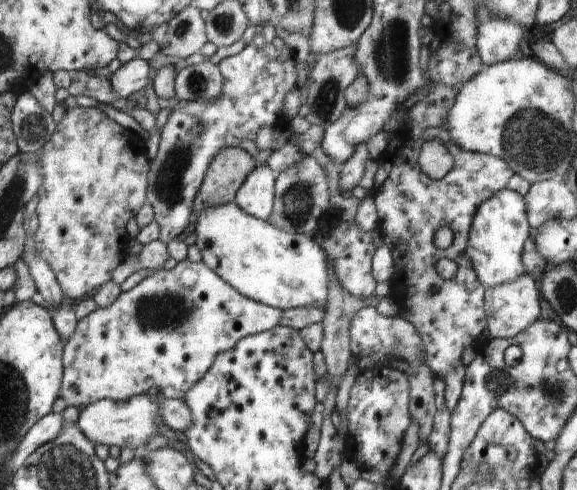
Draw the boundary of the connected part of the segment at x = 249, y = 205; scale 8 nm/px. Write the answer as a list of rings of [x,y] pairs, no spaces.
[[[265,163],[257,165],[236,192],[233,202],[253,217],[268,220],[274,204],[277,175]]]

